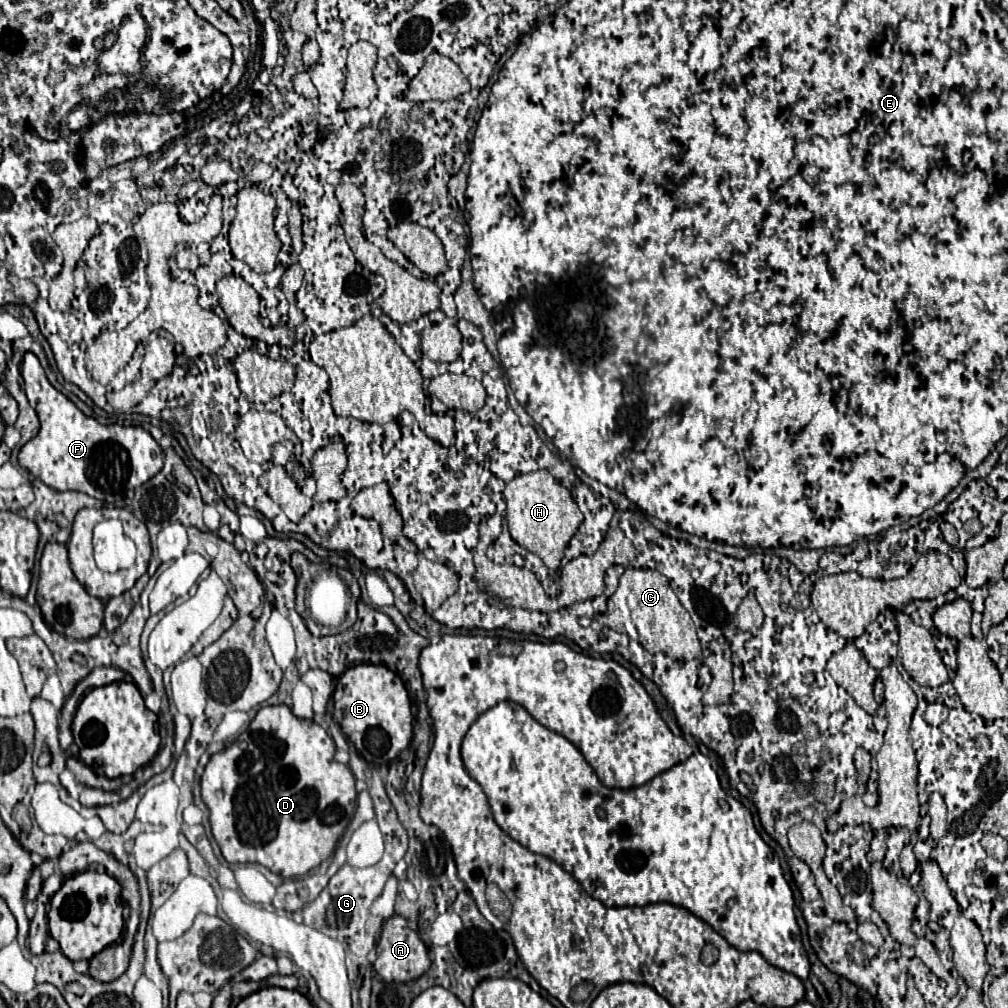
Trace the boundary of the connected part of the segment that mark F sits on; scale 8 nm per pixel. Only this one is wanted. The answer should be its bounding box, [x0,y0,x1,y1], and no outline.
[19,352,163,506]

